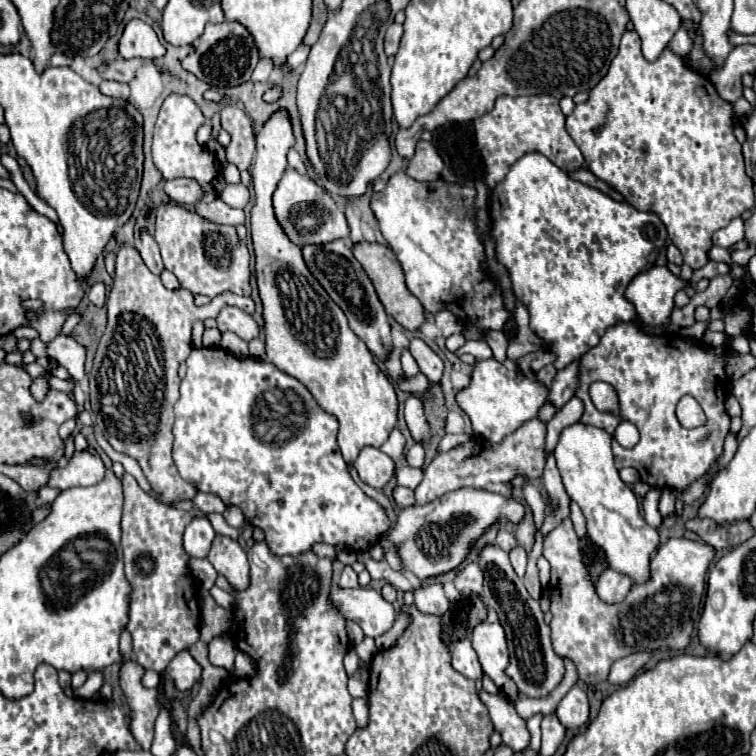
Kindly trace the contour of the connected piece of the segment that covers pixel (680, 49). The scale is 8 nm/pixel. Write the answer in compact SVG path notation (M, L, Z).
M678 29L678 31L676 31L676 35L672 37L672 43L670 43L670 47L672 47L672 51L676 51L678 55L686 57L686 61L690 63L688 55L690 55L690 47L692 47L692 41L690 41L690 37L688 37L688 33L686 33L684 29Z

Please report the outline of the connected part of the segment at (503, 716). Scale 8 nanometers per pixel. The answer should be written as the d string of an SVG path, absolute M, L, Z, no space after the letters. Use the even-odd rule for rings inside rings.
M484 689L478 691L478 697L486 705L490 721L494 723L494 729L500 733L502 743L514 751L524 749L530 741L530 733L526 729L526 721L516 713L512 701L506 699L502 693L490 695Z

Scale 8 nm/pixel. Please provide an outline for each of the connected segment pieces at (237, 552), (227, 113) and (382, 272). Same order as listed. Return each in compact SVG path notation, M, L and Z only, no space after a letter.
M216 535L208 561L214 565L214 569L228 579L228 583L236 591L244 591L250 585L250 565L246 559L244 549L238 545L238 541L232 541L230 537Z
M226 105L220 111L222 129L232 137L228 145L228 161L234 163L240 171L250 169L254 157L254 129L250 117L236 105Z
M360 241L360 243L352 245L352 253L358 259L358 263L364 267L366 275L370 277L370 281L374 283L376 293L378 293L378 297L380 297L386 313L390 317L394 317L404 329L416 331L422 325L422 321L424 321L424 309L420 307L420 301L406 289L404 275L400 271L400 265L396 263L396 257L392 255L392 251L386 245L380 245L380 243Z

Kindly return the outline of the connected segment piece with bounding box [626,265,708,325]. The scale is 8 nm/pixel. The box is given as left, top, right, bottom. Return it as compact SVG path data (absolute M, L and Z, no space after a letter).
M656 265L632 279L626 289L628 299L636 307L636 315L646 325L662 325L670 317L674 307L674 295L692 285L698 291L708 287L708 279L700 279L698 283L684 281L678 275L672 275L668 267Z

